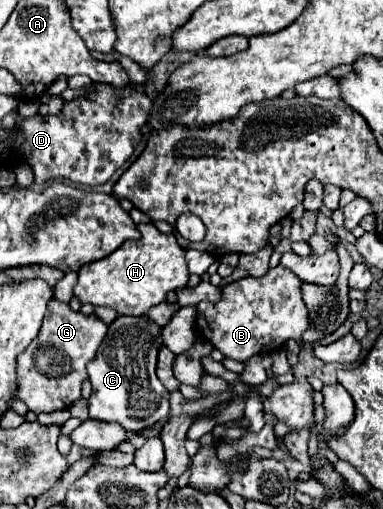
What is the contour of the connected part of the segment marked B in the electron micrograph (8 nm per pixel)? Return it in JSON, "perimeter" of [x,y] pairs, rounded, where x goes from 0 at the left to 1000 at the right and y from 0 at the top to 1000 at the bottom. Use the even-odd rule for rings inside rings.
{"perimeter":[[[721,523],[705,527],[684,546],[642,542],[632,550],[601,554],[580,566],[580,589],[574,593],[522,593],[517,597],[517,621],[512,621],[512,644],[522,660],[559,676],[590,703],[611,703],[627,711],[642,711],[663,695],[710,695],[726,684],[736,684],[752,668],[773,668],[789,676],[789,656],[804,644],[804,605],[783,578],[783,550],[747,527]]]}

